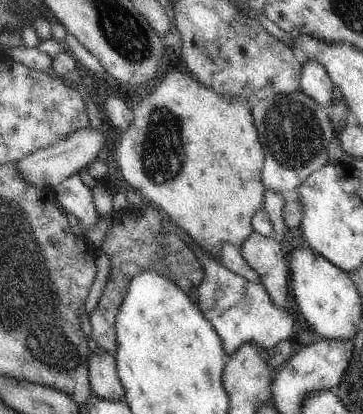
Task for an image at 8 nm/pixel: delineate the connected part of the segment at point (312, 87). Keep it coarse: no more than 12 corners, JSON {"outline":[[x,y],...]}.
{"outline":[[301,59],[300,90],[320,106],[334,100],[319,60]]}

